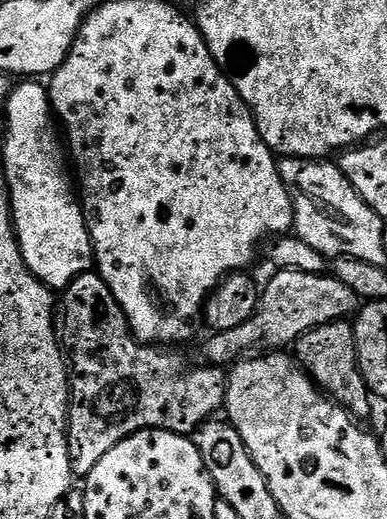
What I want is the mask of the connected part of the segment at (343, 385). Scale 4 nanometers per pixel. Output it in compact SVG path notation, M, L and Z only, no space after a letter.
M346 319L334 320L331 324L306 332L295 341L293 351L299 355L298 363L309 373L310 379L324 393L334 397L352 417L370 414L371 404L367 401L369 389L363 380L363 373L359 371L359 361L355 355L355 330Z

